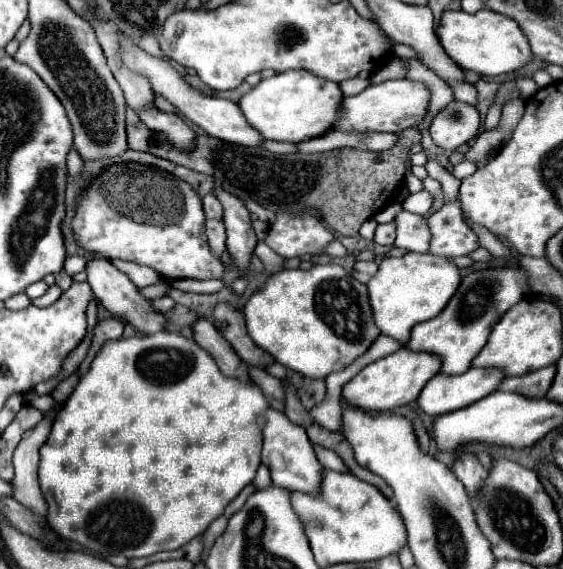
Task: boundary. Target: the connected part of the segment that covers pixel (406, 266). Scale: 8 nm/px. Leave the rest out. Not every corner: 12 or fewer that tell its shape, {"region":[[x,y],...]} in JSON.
{"region":[[385,256],[367,284],[381,334],[405,344],[457,292],[445,256]]}

